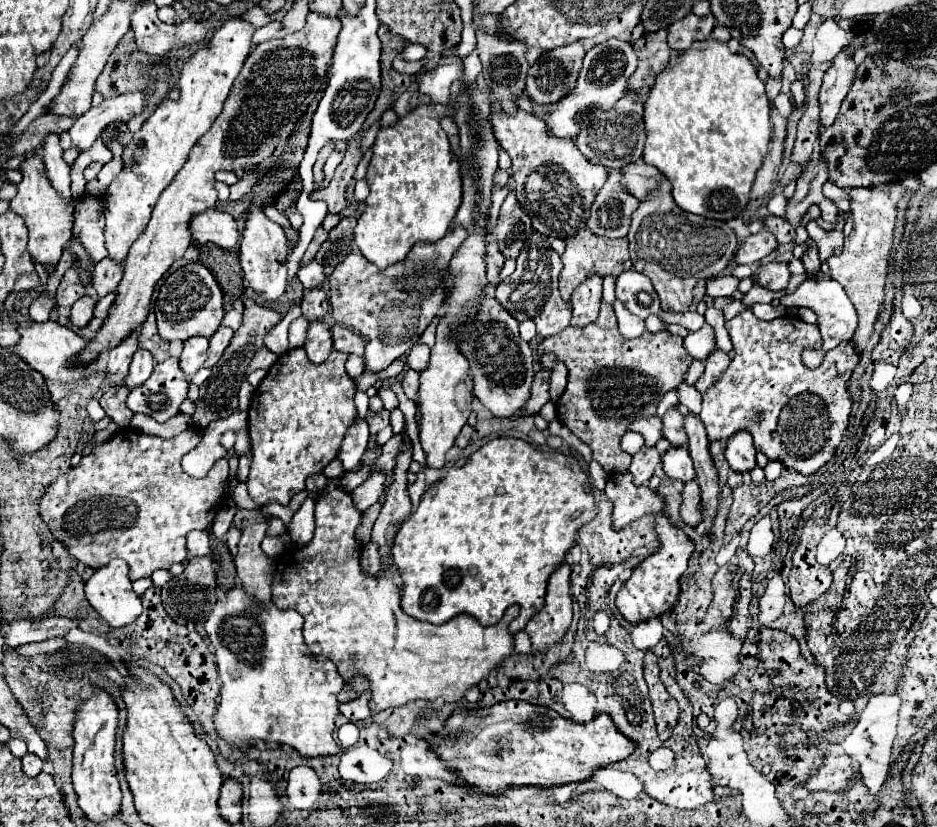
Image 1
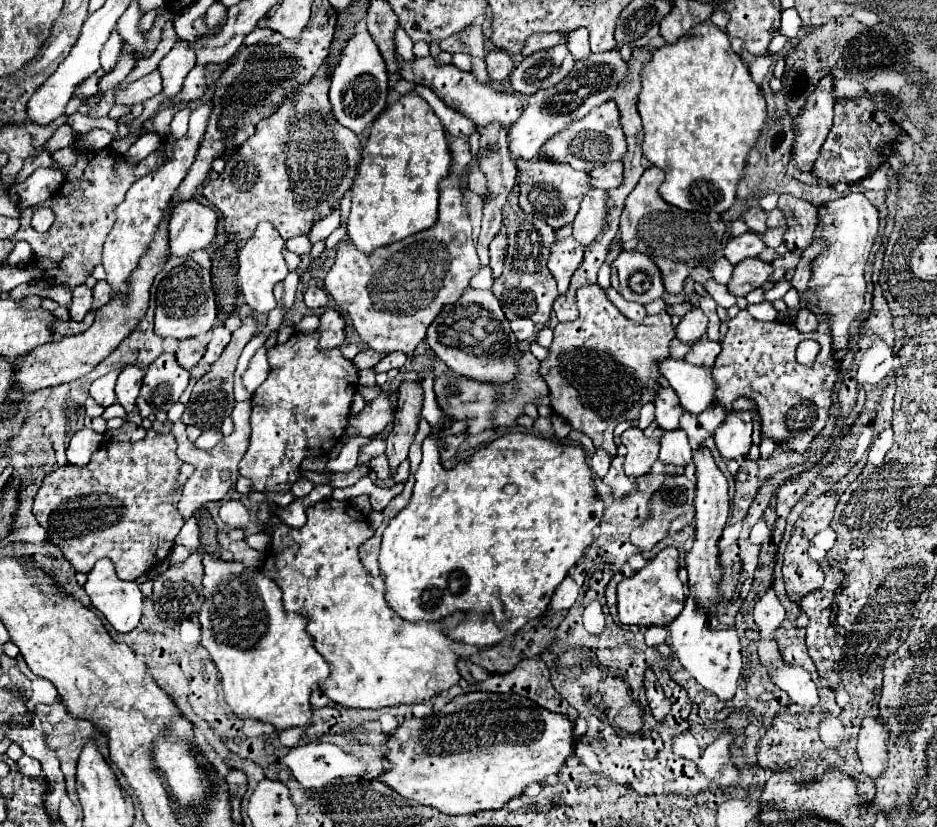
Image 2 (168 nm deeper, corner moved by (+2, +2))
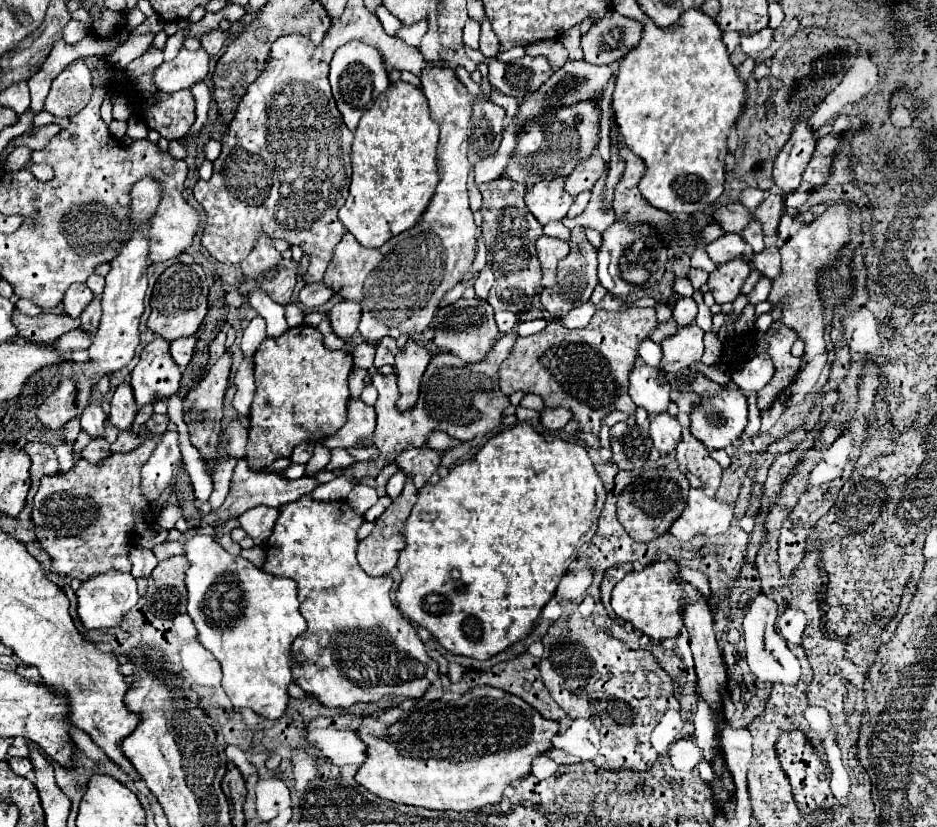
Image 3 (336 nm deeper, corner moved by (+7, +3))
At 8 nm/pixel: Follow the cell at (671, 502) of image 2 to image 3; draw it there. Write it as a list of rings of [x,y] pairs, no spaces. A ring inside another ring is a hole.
[[[647,470],[623,490],[617,502],[617,514],[621,526],[627,530],[627,534],[639,542],[647,544],[655,540],[657,536],[665,534],[671,524],[681,516],[681,512],[687,506],[687,496],[689,496],[689,482],[683,472],[679,470]]]

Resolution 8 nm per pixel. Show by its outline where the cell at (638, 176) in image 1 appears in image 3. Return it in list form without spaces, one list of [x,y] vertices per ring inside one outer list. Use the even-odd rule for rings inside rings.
[[[595,154],[593,158],[587,158],[583,162],[579,162],[579,166],[575,166],[575,170],[567,176],[565,182],[565,190],[571,196],[577,196],[583,190],[593,190],[595,182],[605,174],[605,160]]]

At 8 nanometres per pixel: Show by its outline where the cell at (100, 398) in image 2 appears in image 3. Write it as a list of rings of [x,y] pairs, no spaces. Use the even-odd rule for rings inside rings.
[[[89,404],[83,414],[81,414],[81,428],[89,432],[91,436],[103,436],[103,422],[105,422],[105,412],[101,404]]]

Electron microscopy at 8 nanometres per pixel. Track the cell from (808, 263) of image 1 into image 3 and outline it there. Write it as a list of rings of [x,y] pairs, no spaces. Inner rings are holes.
[[[767,192],[765,200],[759,204],[759,208],[755,212],[755,218],[759,218],[763,222],[763,234],[765,236],[775,236],[777,234],[779,220],[781,220],[783,214],[785,214],[783,196]]]

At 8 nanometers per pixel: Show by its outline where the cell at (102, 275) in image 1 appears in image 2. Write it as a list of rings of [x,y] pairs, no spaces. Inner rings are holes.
[[[100,281],[94,287],[94,303],[92,303],[92,311],[98,311],[100,307],[104,307],[108,301],[112,299],[112,289],[106,281]]]

